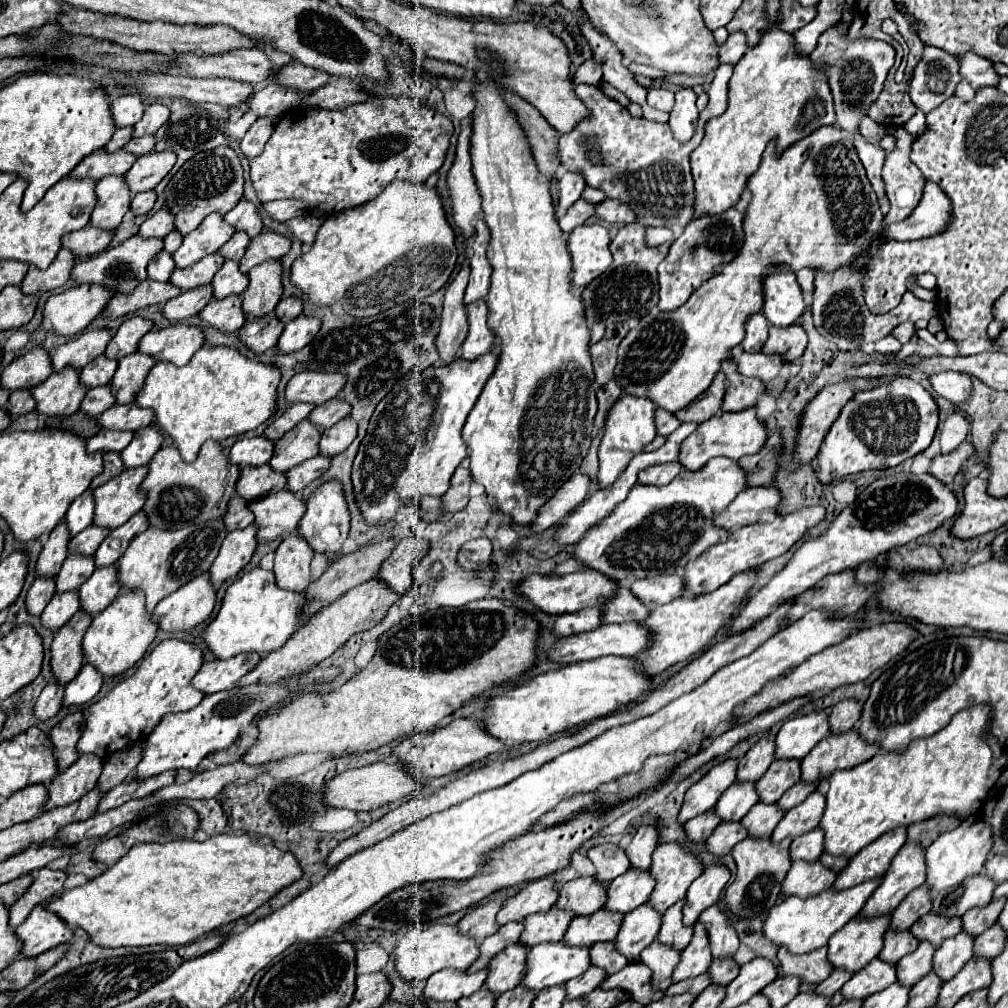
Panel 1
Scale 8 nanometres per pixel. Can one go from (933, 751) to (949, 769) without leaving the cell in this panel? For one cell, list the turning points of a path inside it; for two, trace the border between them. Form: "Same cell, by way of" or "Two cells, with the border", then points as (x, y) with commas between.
Same cell, by way of (943, 759)

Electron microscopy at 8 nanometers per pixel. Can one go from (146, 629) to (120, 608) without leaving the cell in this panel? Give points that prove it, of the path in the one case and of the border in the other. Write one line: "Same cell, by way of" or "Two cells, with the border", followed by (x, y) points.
Same cell, by way of (135, 612)

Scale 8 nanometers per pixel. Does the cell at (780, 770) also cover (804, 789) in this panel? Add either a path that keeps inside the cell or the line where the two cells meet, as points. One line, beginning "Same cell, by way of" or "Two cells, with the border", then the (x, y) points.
Two cells, with the border (777, 804), (777, 801), (779, 801), (779, 799), (785, 794), (785, 791), (788, 791), (791, 787), (793, 787), (793, 785), (796, 785), (801, 780)

